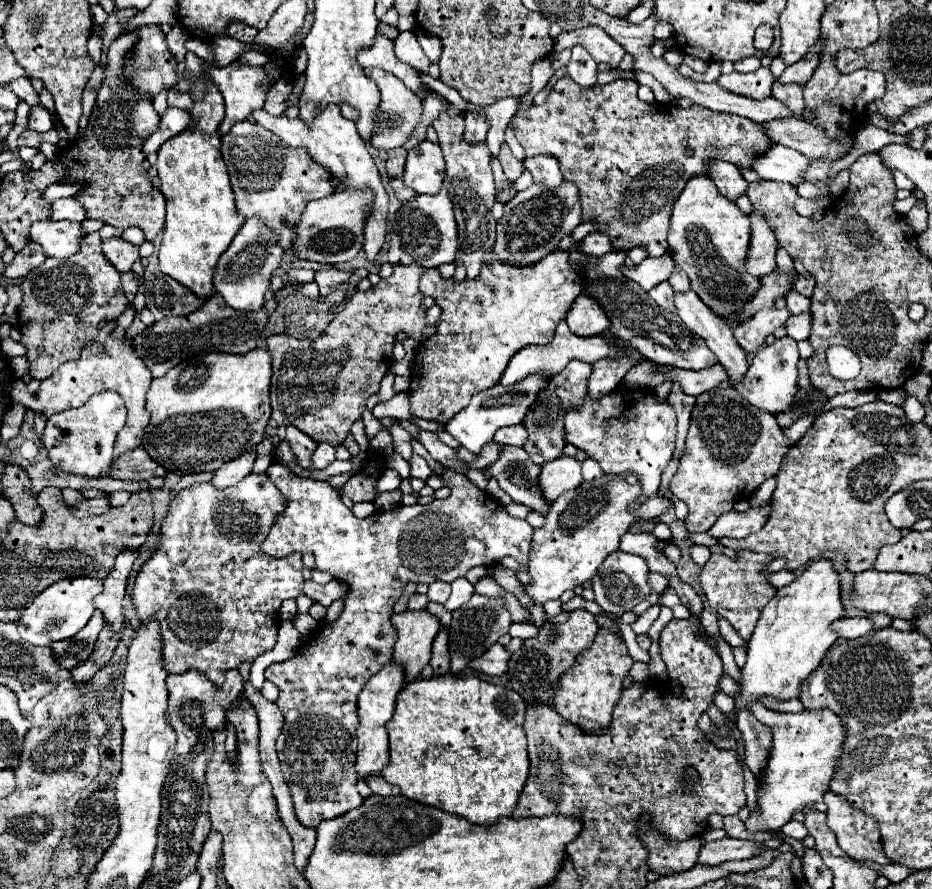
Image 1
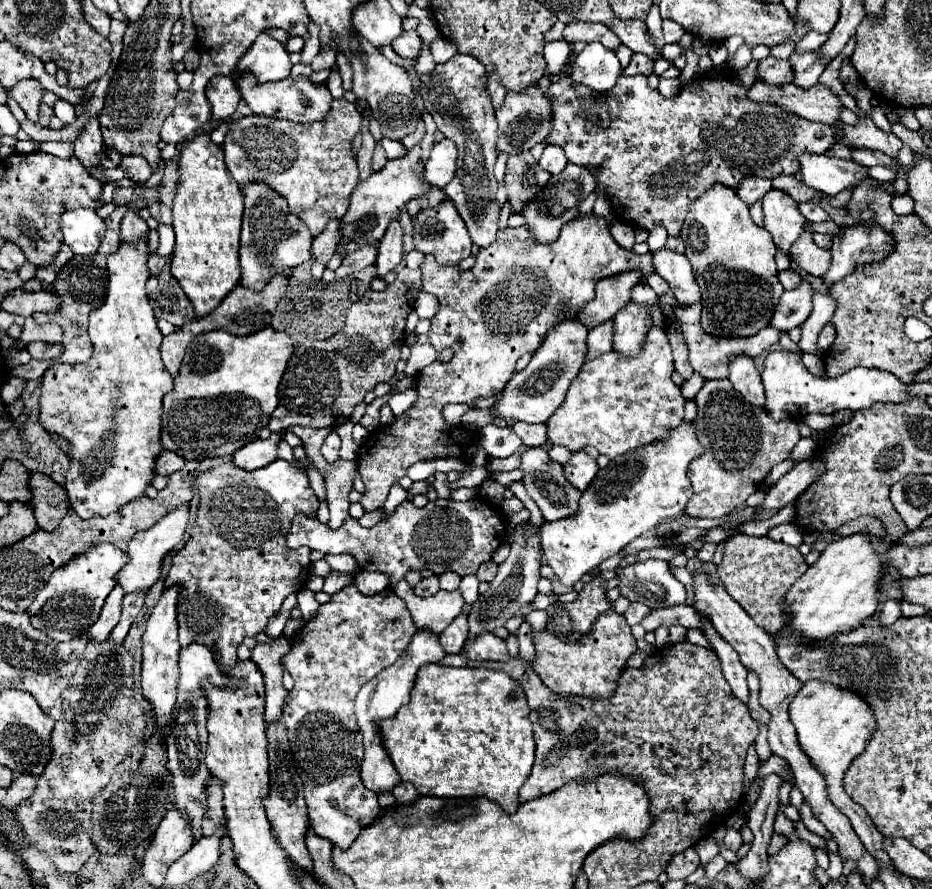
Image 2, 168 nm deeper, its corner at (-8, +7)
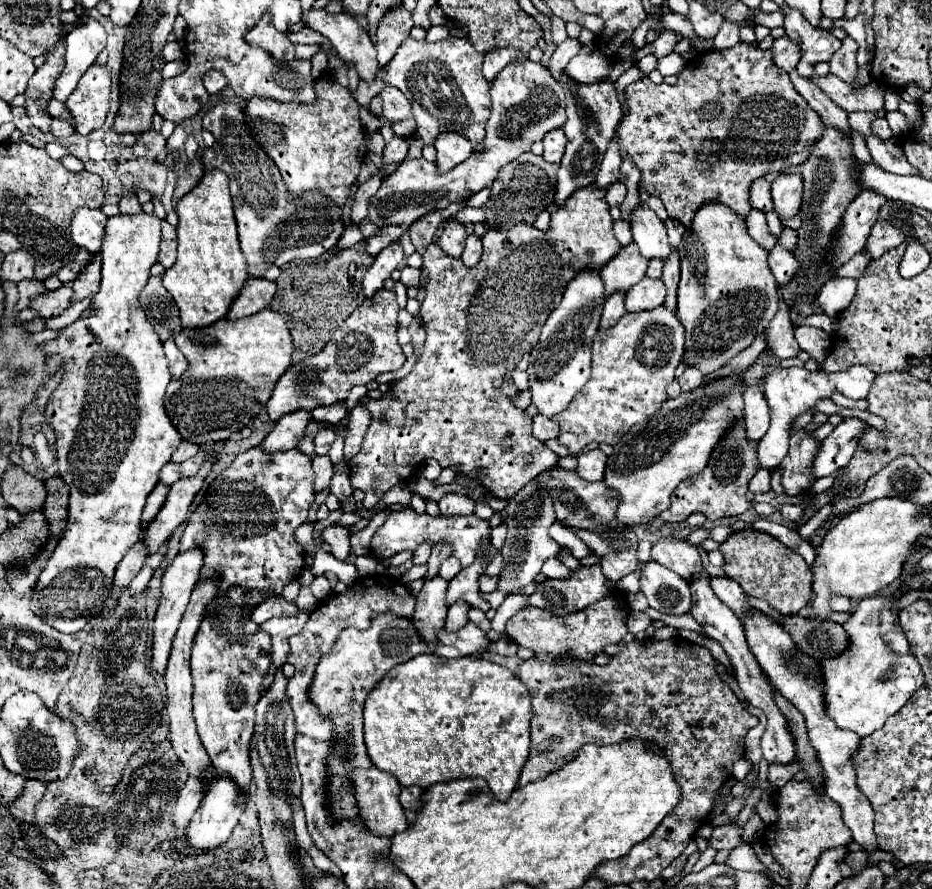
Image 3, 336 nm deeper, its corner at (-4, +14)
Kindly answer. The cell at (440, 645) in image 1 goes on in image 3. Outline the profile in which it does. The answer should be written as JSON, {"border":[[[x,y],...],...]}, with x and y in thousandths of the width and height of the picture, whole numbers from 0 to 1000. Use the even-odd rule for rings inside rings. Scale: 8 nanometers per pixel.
{"border":[[[488,677],[488,682],[482,684],[480,688],[480,697],[477,697],[477,709],[480,711],[490,711],[492,706],[497,706],[501,702],[501,686],[503,686],[503,679],[499,677]]]}

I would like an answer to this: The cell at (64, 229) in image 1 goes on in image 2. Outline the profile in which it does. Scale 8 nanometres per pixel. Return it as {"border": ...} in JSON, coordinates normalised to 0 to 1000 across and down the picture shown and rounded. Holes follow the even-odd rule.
{"border":[[[78,235],[68,240],[65,260],[70,273],[83,287],[102,287],[113,264],[113,249],[98,235]]]}

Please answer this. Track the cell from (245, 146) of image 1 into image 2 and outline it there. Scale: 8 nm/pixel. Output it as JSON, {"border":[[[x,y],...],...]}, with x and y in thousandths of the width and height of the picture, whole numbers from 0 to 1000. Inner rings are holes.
{"border":[[[368,109],[357,111],[349,136],[338,136],[334,141],[317,141],[314,136],[267,129],[246,141],[239,161],[241,186],[256,208],[284,204],[291,213],[302,217],[308,224],[312,240],[323,244],[334,258],[334,264],[340,267],[353,246],[368,244],[374,222],[385,206],[379,154],[385,150],[387,136],[389,129],[383,125],[383,118]],[[269,145],[284,145],[289,159],[267,156],[265,150]]]}

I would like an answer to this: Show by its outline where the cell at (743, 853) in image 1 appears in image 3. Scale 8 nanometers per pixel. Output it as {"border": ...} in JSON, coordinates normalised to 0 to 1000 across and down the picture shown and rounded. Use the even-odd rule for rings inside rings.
{"border":[[[778,927],[778,929],[769,929],[765,934],[765,940],[761,945],[761,949],[769,956],[786,956],[795,949],[795,931],[793,929],[784,929],[784,927]]]}

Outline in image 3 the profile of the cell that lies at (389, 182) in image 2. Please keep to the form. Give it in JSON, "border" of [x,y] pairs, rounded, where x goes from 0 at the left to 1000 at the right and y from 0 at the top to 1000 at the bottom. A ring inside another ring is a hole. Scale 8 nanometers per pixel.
{"border":[[[570,67],[542,74],[531,92],[527,92],[527,130],[523,135],[523,153],[516,171],[510,171],[480,196],[469,196],[467,184],[456,178],[432,180],[396,225],[396,250],[407,256],[420,252],[439,254],[462,236],[473,236],[480,234],[482,227],[497,225],[497,214],[505,214],[505,218],[514,216],[529,207],[538,187],[557,178],[561,171],[568,171],[572,160],[583,157],[587,148],[602,144],[606,135],[606,106],[585,74]]]}

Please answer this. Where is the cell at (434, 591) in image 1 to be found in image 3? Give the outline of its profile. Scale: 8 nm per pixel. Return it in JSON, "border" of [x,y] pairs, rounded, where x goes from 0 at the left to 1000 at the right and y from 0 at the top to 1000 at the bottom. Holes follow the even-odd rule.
{"border":[[[482,625],[482,628],[473,634],[473,643],[471,643],[471,648],[477,650],[477,652],[484,652],[484,650],[490,648],[492,643],[495,643],[495,634],[492,634],[492,630],[490,630],[488,625]]]}

